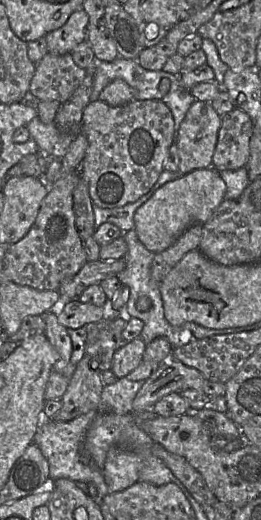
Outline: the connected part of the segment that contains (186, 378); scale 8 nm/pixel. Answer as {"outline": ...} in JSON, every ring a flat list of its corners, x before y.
{"outline":[[171,356,160,362,159,368,144,381,132,403,133,413,152,409,163,396,192,388,207,396,219,397,225,394,225,384,206,379,197,369,188,367]]}

